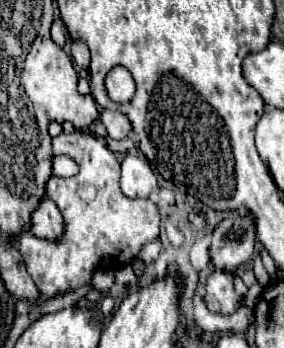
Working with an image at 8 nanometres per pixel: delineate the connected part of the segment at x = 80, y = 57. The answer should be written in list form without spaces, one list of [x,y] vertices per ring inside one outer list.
[[[72,41],[70,45],[70,55],[74,59],[74,63],[82,69],[82,71],[88,71],[88,65],[90,65],[90,51],[84,43],[80,41]]]

